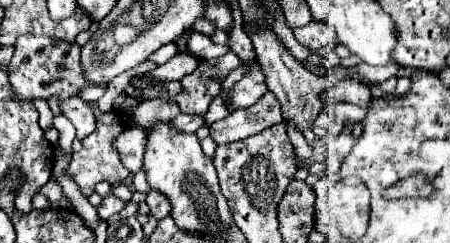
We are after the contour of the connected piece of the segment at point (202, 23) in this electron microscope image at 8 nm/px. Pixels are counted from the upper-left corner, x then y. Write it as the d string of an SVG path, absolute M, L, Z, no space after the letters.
M204 17L197 19L197 21L190 27L193 31L203 33L207 36L212 36L216 30L215 25Z

